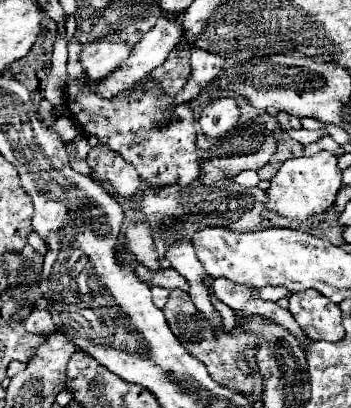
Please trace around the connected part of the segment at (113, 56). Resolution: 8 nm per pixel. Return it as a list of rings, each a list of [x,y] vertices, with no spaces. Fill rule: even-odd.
[[[92,42],[86,44],[80,60],[84,74],[90,80],[102,80],[112,74],[128,56],[132,54],[132,44],[126,42]]]

